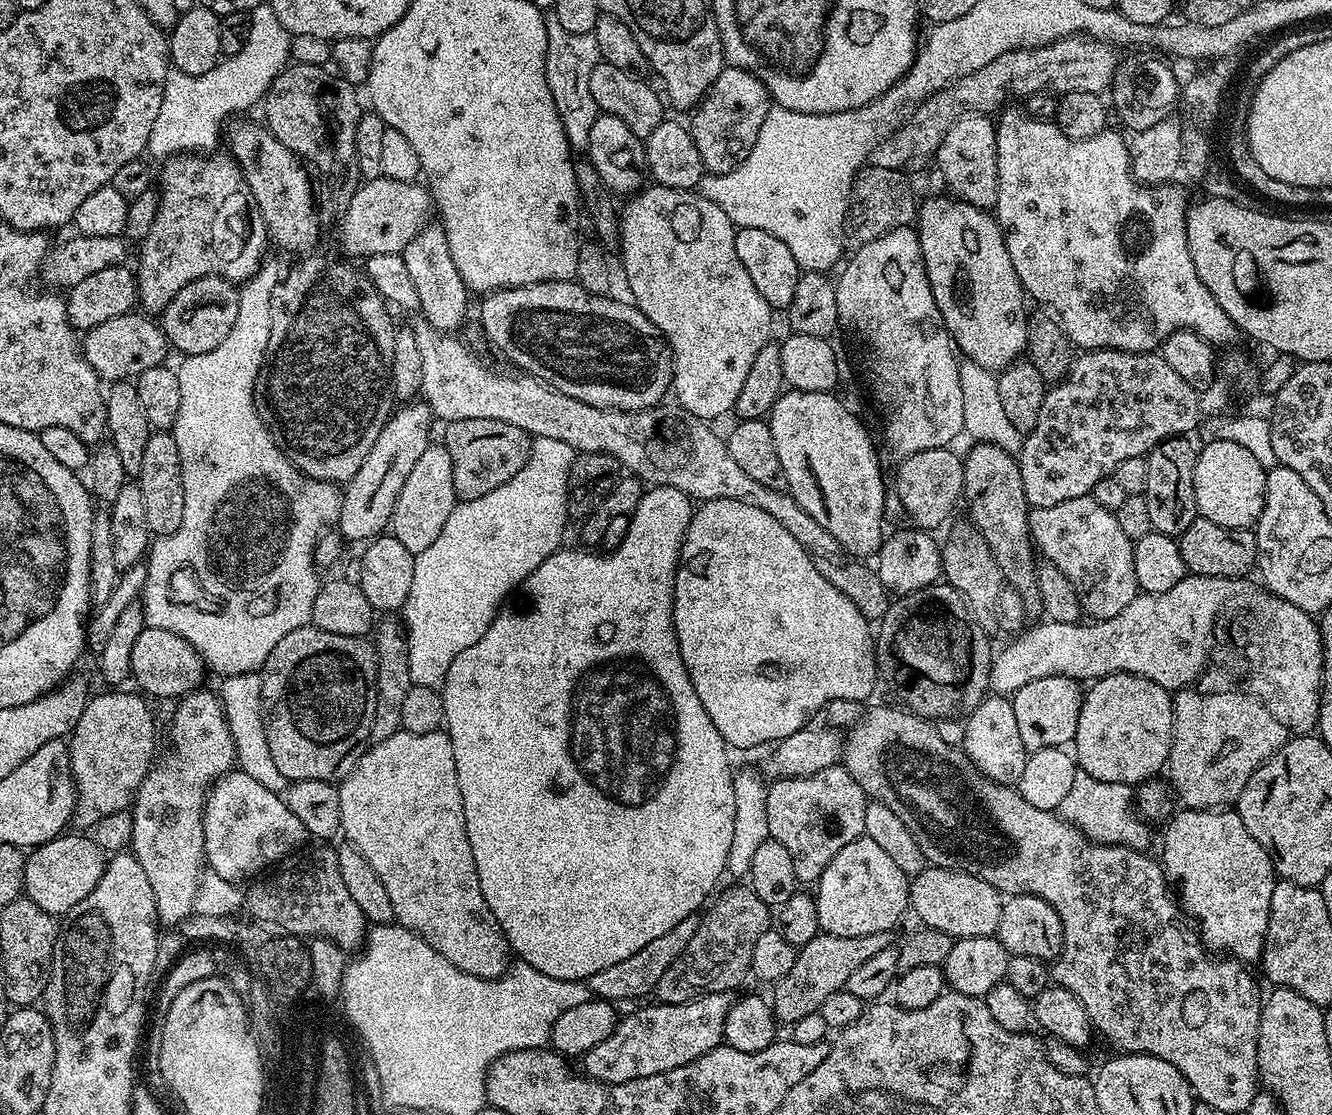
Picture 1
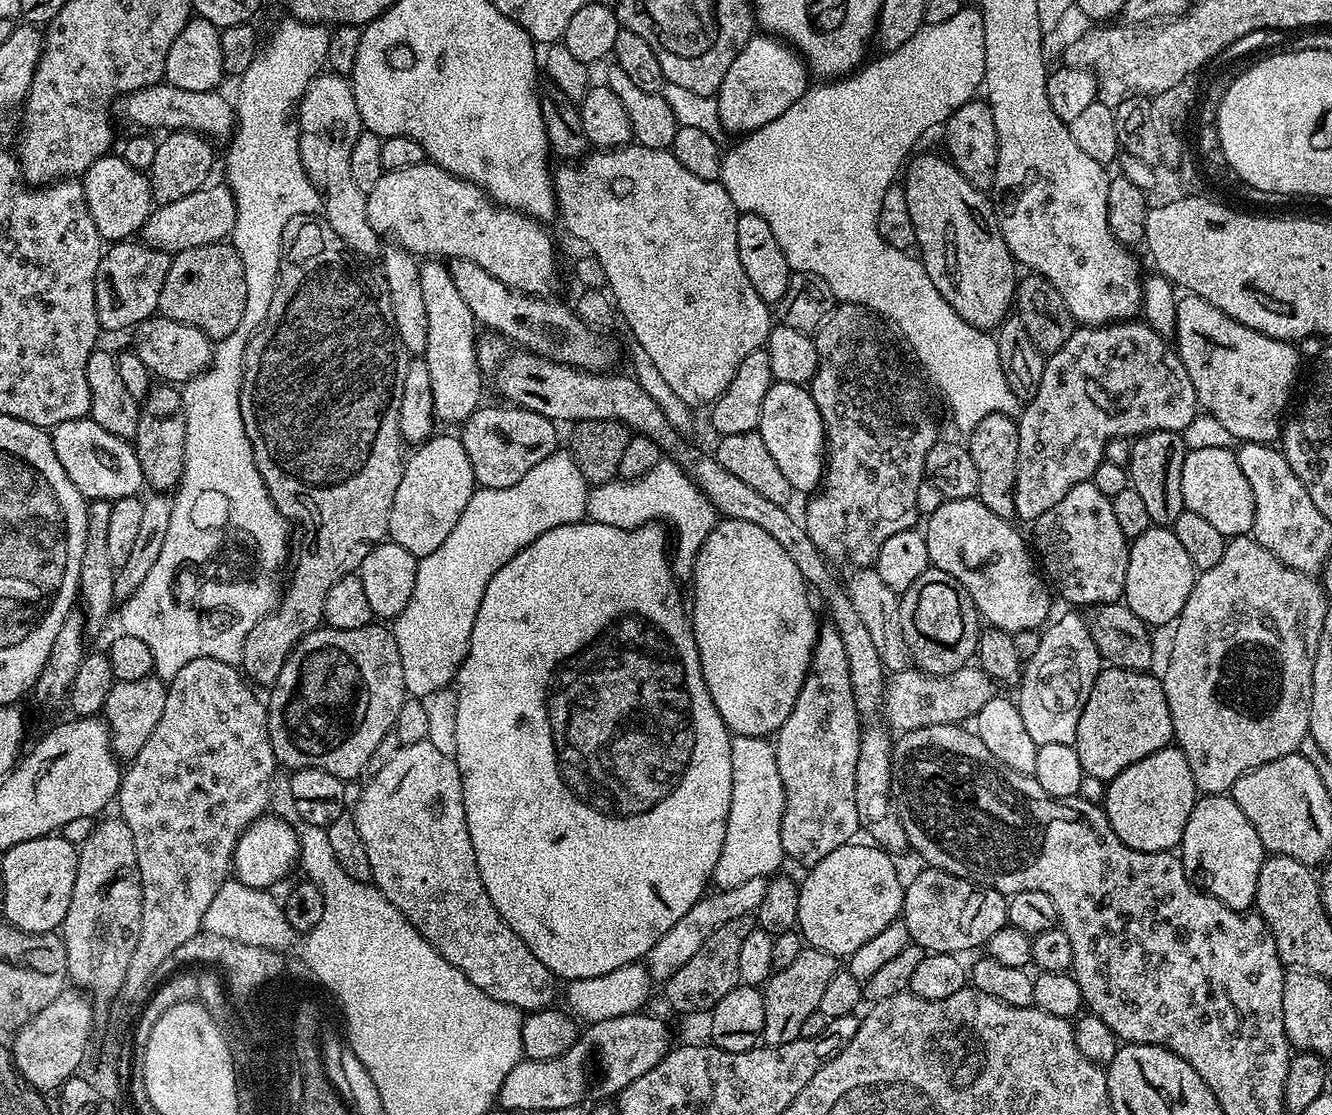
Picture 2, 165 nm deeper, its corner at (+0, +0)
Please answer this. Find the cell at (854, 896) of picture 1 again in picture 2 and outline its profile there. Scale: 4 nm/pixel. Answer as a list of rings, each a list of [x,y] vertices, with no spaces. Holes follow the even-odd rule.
[[[853,842],[838,846],[838,850],[826,854],[822,862],[818,862],[813,868],[807,869],[808,877],[799,881],[800,897],[798,898],[798,914],[796,923],[803,943],[809,948],[817,948],[837,958],[847,958],[879,934],[886,930],[890,922],[894,922],[901,915],[904,907],[905,885],[900,884],[900,876],[896,873],[897,861],[888,853],[871,843]]]

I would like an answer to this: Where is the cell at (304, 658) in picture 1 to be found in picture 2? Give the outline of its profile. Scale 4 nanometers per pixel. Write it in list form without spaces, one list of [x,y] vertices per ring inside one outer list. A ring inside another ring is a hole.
[[[373,622],[362,626],[358,630],[338,630],[321,626],[306,634],[294,646],[294,650],[286,658],[282,666],[282,674],[271,684],[272,697],[267,697],[266,707],[268,710],[268,729],[270,730],[270,742],[274,746],[274,754],[281,765],[284,764],[288,770],[297,768],[317,768],[326,770],[326,774],[334,774],[339,780],[351,782],[357,775],[363,773],[366,762],[370,761],[370,754],[378,750],[378,742],[386,738],[388,732],[396,727],[398,710],[402,710],[406,693],[404,691],[404,679],[402,678],[402,654],[398,654],[398,642],[393,638],[391,631],[383,623]]]

